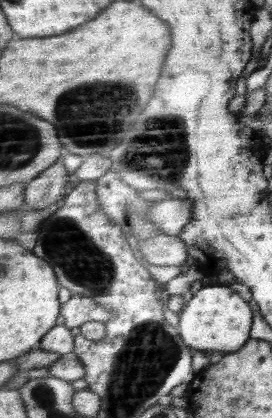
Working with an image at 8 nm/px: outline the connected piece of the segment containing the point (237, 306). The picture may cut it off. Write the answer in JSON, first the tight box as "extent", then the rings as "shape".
{"extent":[178,284,255,353],"shape":[[[228,284],[208,285],[194,294],[187,307],[180,313],[178,328],[184,341],[198,351],[235,353],[252,339],[255,326],[254,310],[250,303],[237,294]]]}

